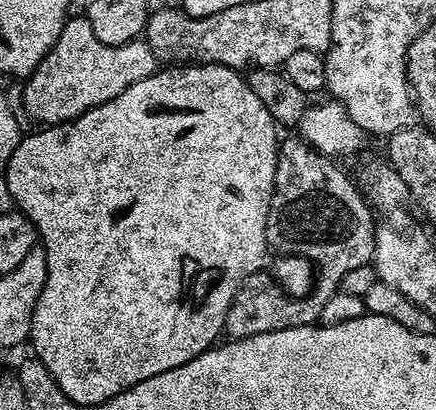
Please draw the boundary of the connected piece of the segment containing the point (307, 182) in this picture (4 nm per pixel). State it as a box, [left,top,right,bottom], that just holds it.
[223,135,376,339]

